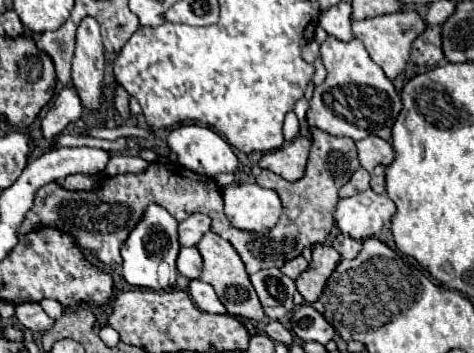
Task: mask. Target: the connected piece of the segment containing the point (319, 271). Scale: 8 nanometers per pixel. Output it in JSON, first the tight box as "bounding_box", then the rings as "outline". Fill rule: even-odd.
{"bounding_box":[295,244,341,302],"outline":[[[329,244],[313,246],[313,258],[309,262],[309,268],[305,272],[301,272],[295,280],[299,294],[307,302],[315,302],[321,296],[323,286],[325,286],[327,278],[331,276],[331,272],[335,270],[339,260],[341,260],[341,256],[337,254],[337,250],[333,246],[329,246]]]}

